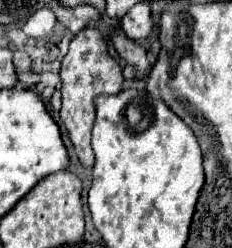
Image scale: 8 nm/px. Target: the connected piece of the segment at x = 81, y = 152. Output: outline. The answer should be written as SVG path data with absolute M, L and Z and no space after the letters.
M85 27L81 29L71 45L67 55L61 61L61 95L63 107L59 111L61 121L67 127L69 139L75 145L75 153L85 167L91 167L95 161L95 153L91 149L91 129L95 125L95 99L101 95L117 95L123 85L123 73L115 59L105 53L105 35L99 29Z

